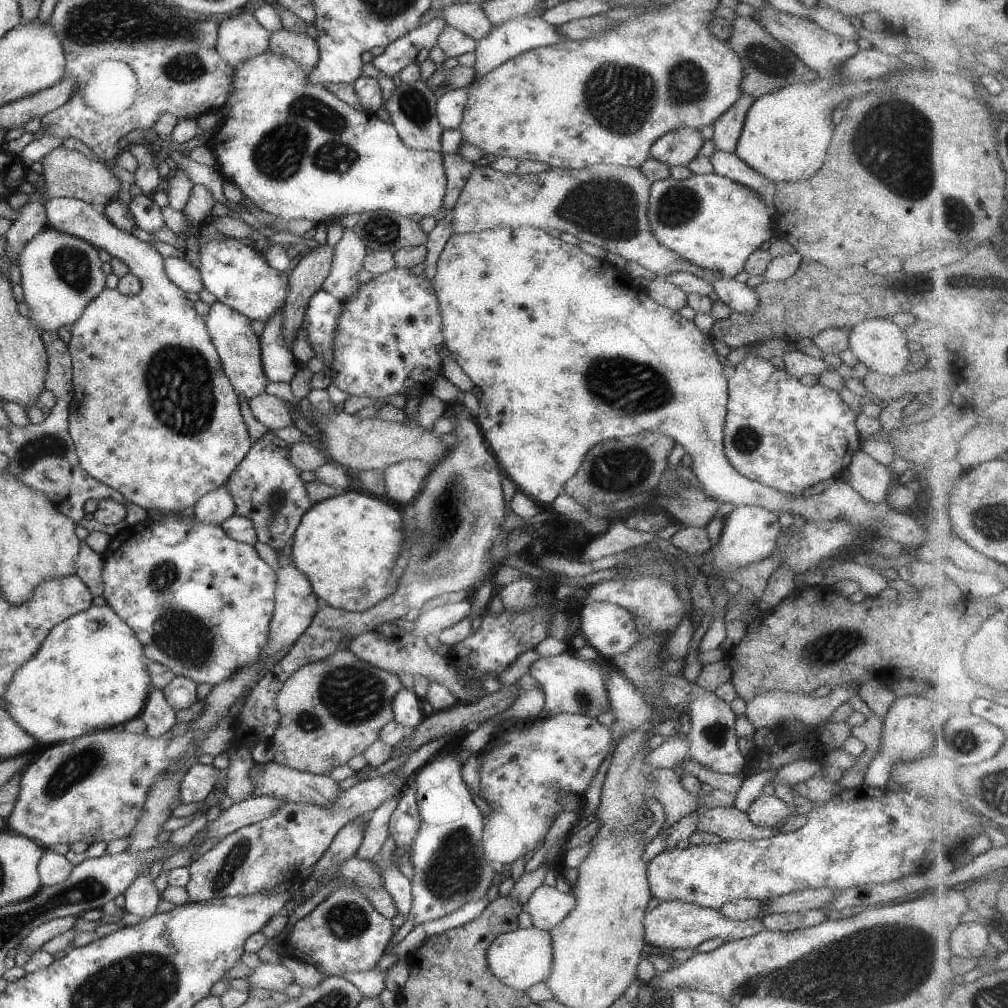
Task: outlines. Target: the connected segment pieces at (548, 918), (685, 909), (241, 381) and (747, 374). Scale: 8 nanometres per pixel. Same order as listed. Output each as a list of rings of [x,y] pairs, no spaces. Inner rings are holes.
[[[543,884],[524,902],[523,910],[530,914],[533,927],[550,932],[568,917],[576,904],[572,892],[564,894]]]
[[[675,899],[660,901],[654,910],[646,912],[643,925],[645,926],[646,942],[666,952],[676,949],[694,949],[713,938],[719,938],[726,942],[736,941],[756,935],[764,929],[763,923],[758,917],[748,921],[734,921],[722,916],[718,909],[710,909]]]
[[[217,301],[210,306],[210,312],[205,317],[205,324],[210,341],[214,344],[214,349],[222,362],[224,373],[228,376],[237,395],[250,400],[254,396],[265,393],[269,381],[263,372],[259,338],[252,331],[251,321],[236,310]]]
[[[751,351],[748,352],[748,356],[746,356],[740,364],[735,366],[735,368],[728,373],[727,388],[729,398],[725,417],[724,453],[728,461],[736,468],[736,471],[740,472],[740,474],[749,480],[788,495],[798,495],[804,489],[818,484],[819,482],[840,477],[844,470],[848,469],[848,466],[851,464],[853,454],[861,449],[861,435],[859,434],[859,430],[856,429],[855,422],[859,414],[851,410],[838,393],[825,388],[819,383],[813,386],[806,386],[803,381],[789,376],[785,370],[778,369],[772,362],[764,360],[764,358],[759,358],[754,353],[752,354]]]

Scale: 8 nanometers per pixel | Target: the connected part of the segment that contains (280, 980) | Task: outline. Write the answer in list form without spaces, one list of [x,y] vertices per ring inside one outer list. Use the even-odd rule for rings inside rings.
[[[286,963],[258,964],[252,969],[250,976],[246,976],[251,989],[267,989],[268,991],[284,990],[293,982],[293,975]]]

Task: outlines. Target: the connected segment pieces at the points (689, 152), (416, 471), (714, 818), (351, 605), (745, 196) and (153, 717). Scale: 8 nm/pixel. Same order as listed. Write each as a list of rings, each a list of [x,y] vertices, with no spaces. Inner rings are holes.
[[[692,128],[671,131],[658,138],[650,148],[649,156],[673,167],[687,166],[705,144],[700,131]]]
[[[405,459],[383,470],[386,495],[392,502],[406,506],[421,492],[430,466],[419,459]]]
[[[715,807],[699,816],[695,831],[718,835],[722,841],[748,841],[772,837],[777,828],[755,826],[747,812],[735,807]]]
[[[344,490],[339,496],[314,504],[303,515],[293,535],[290,560],[309,579],[317,597],[326,601],[330,607],[344,611],[364,611],[394,592],[394,588],[388,586],[388,580],[392,578],[396,558],[401,556],[404,536],[402,512],[366,491]]]
[[[712,172],[706,175],[690,176],[687,180],[678,181],[671,177],[667,180],[657,181],[651,184],[649,191],[649,204],[647,211],[647,220],[651,234],[656,241],[664,246],[664,249],[674,252],[682,261],[690,265],[698,266],[702,272],[716,273],[726,279],[735,278],[735,276],[745,270],[746,260],[761,246],[762,243],[772,239],[774,234],[772,212],[749,190],[740,184],[731,182],[728,178],[719,176]]]
[[[151,684],[146,705],[140,715],[140,719],[146,724],[144,733],[158,737],[169,732],[177,724],[176,713],[166,701],[163,690]]]

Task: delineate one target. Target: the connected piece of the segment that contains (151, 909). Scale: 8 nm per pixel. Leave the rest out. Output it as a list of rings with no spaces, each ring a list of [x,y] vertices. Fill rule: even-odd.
[[[144,872],[123,893],[125,898],[124,910],[142,919],[151,918],[156,914],[161,896],[150,880],[149,872]]]

